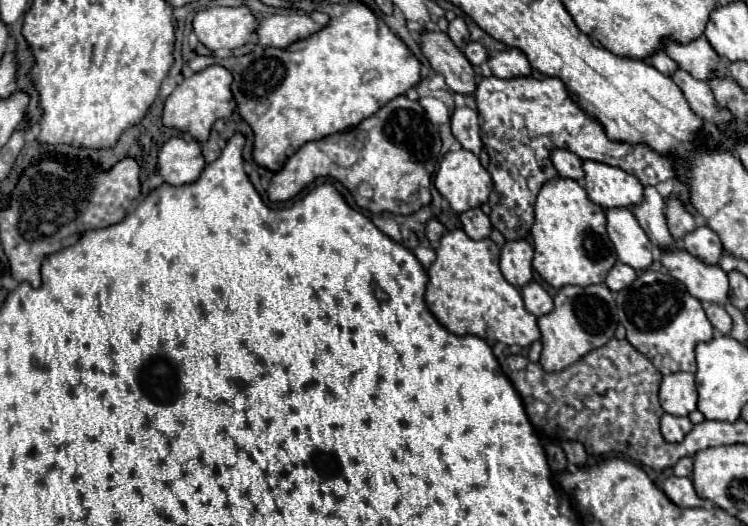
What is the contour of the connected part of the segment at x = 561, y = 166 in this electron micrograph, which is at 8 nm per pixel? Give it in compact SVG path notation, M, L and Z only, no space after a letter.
M554 149L554 151L550 153L550 159L552 159L556 171L558 171L562 177L570 177L570 179L582 183L582 179L584 179L582 161L580 161L580 157L576 157L572 151L568 151L568 149Z

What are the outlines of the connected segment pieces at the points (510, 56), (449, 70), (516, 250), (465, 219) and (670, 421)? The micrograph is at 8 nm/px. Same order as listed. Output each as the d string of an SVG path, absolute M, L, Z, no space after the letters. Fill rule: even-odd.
M506 49L488 57L488 67L494 77L510 79L510 77L526 77L532 73L526 55L520 49Z
M442 31L422 33L422 53L430 61L432 69L444 75L446 85L452 93L474 95L474 69L464 57L464 53L456 45L452 45L452 41L448 41L448 37Z
M524 239L506 241L500 249L500 271L510 285L526 285L532 279L532 245Z
M474 207L474 209L460 213L460 221L462 221L464 233L470 239L486 239L492 231L492 223L490 223L488 215L482 213L480 207Z
M670 413L662 415L662 435L668 443L680 443L684 435L692 429L692 423L688 417L676 417Z

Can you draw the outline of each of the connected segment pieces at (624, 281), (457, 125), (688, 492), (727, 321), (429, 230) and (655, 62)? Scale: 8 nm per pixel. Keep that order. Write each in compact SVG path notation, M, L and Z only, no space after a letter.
M616 261L616 265L610 269L606 277L606 285L610 291L620 291L624 285L630 285L636 279L636 271L630 265L624 265L622 261Z
M462 107L456 109L452 115L452 133L460 141L460 145L474 155L480 153L482 141L480 141L480 115L476 109Z
M670 475L662 489L680 507L702 507L704 505L704 501L696 495L694 485L692 485L692 481L688 477Z
M712 303L712 305L706 309L706 315L708 315L708 319L710 319L710 323L712 323L712 327L714 327L716 331L720 331L720 333L724 333L724 335L730 333L730 329L732 329L732 319L730 319L730 315L724 311L722 305Z
M430 219L430 221L426 223L426 237L428 237L432 249L438 249L438 241L440 241L442 233L444 233L444 225L442 225L440 221Z
M660 49L660 51L656 51L656 53L652 53L650 57L646 57L644 59L648 65L652 65L652 67L656 67L660 73L664 73L664 75L670 75L670 73L674 73L676 69L678 69L678 65Z

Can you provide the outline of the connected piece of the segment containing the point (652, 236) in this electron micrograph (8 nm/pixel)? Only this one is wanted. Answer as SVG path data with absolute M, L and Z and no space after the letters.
M644 187L644 199L638 205L632 205L632 213L652 245L660 249L664 249L664 245L672 245L674 239L664 221L664 197L656 191L656 187Z

